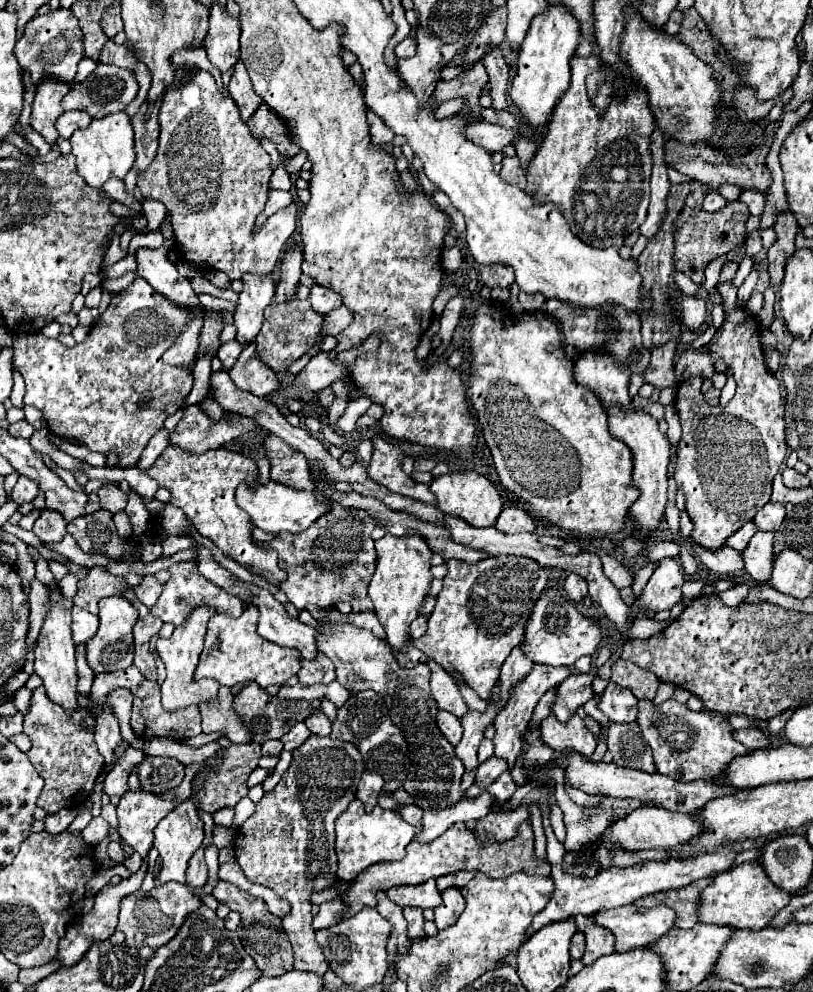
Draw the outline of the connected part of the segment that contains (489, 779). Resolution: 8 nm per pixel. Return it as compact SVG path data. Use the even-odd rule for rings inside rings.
M489 757L485 763L481 763L477 767L477 775L475 775L475 781L481 785L481 787L487 787L489 783L493 783L501 773L505 773L509 767L507 767L507 761L499 759L499 757Z

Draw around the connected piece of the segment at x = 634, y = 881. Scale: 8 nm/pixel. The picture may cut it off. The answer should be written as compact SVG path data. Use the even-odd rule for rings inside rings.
M547 785L537 787L541 791L543 798L542 821L544 833L546 836L546 852L547 861L551 865L551 877L555 879L555 893L551 895L551 901L547 903L547 907L535 915L531 929L527 935L533 935L537 929L541 929L547 923L553 921L561 921L567 917L575 917L575 915L593 915L599 911L607 911L607 909L615 909L619 905L629 905L635 903L639 897L651 895L651 893L659 893L659 891L667 891L667 889L681 889L693 881L699 881L703 877L727 871L733 867L737 851L733 847L721 847L715 853L703 853L703 855L695 855L695 857L669 857L665 861L645 861L645 863L637 863L631 867L609 867L599 871L595 877L573 877L563 873L562 862L566 853L563 844L560 843L549 820L550 812L546 799L549 795ZM563 879L563 881L559 881Z

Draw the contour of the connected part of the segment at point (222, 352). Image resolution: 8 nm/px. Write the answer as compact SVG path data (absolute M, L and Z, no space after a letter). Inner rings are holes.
M227 341L227 343L223 343L223 345L219 347L217 357L223 361L223 367L229 371L229 369L235 365L239 353L241 353L241 343L237 343L237 341Z

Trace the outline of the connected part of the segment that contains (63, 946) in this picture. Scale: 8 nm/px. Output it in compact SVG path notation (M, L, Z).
M147 857L143 859L141 863L141 869L137 873L131 873L127 879L121 879L117 885L115 883L109 883L105 885L97 895L95 895L95 905L93 905L93 911L87 913L83 919L81 919L81 925L71 925L67 929L67 935L63 937L63 941L59 941L59 953L57 953L57 959L67 967L67 965L75 965L79 961L79 957L91 947L91 943L95 941L105 941L111 937L111 933L115 931L117 927L117 915L119 915L119 905L121 905L121 899L133 891L137 891L143 883L143 877L147 873Z

